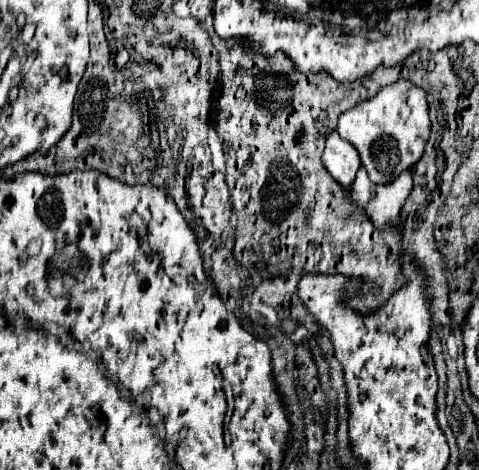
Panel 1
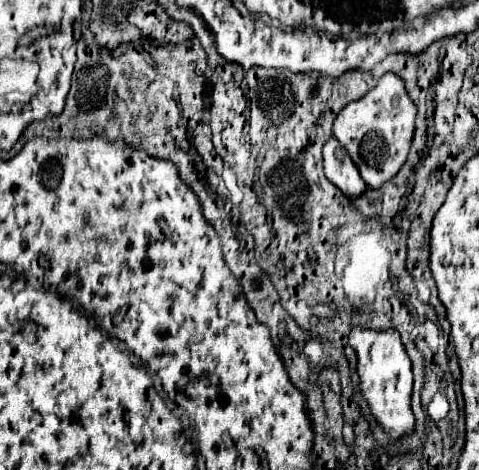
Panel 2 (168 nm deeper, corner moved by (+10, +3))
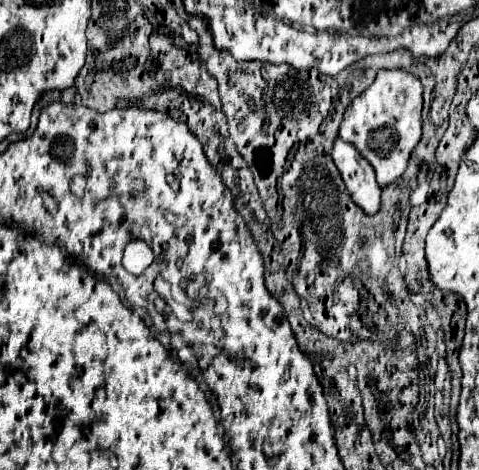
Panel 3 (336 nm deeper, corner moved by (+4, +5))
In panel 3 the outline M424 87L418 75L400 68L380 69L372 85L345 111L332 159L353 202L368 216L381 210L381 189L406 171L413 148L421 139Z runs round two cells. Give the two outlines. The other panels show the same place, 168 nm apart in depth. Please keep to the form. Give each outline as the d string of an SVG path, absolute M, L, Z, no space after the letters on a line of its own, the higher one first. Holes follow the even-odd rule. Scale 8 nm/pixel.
M400 68L380 69L372 85L353 99L345 111L339 138L353 144L371 163L381 188L406 171L413 148L421 139L424 87L418 75Z
M340 138L334 141L332 159L352 201L368 216L380 212L382 188L371 163L364 160L353 144Z

